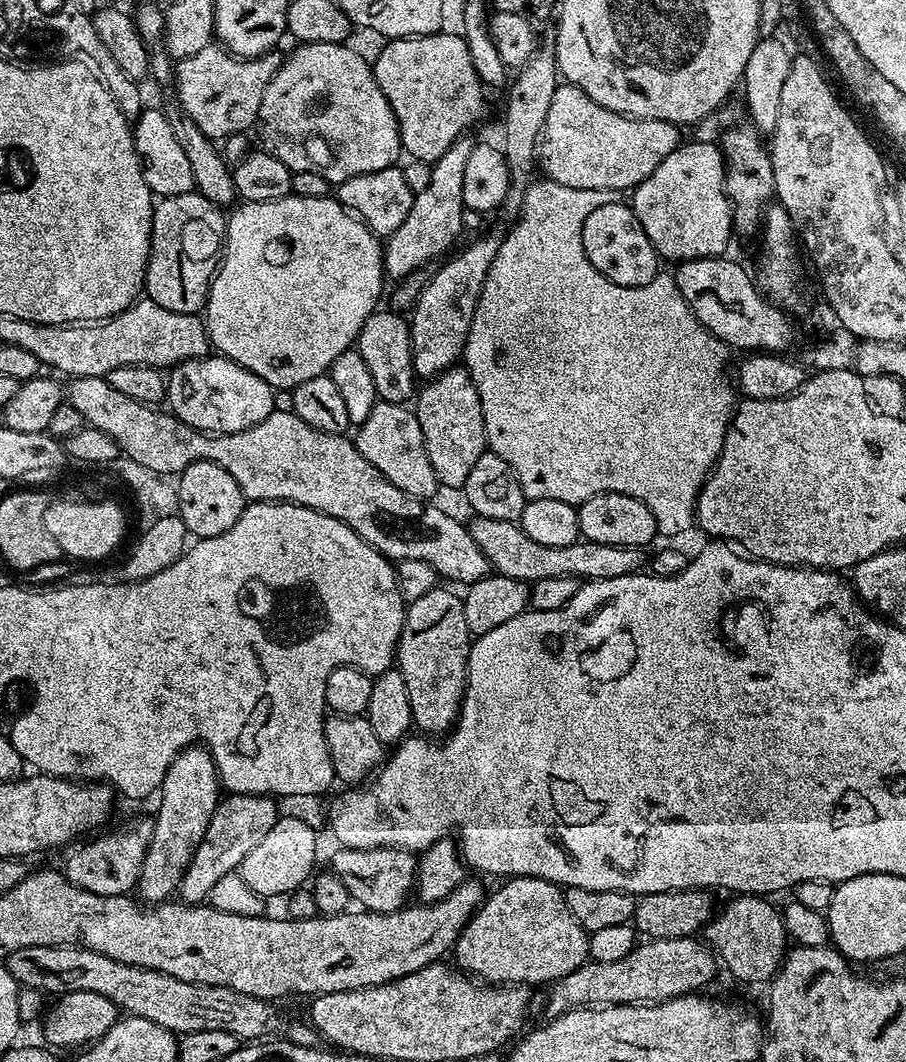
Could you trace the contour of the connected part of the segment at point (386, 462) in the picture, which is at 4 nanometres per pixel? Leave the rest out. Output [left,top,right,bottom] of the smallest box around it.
[354,399,438,502]

